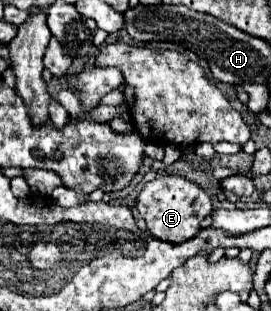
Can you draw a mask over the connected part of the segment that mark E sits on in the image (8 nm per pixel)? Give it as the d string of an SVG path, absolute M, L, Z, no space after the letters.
M162 173L154 181L146 183L136 203L136 209L144 217L150 233L168 243L184 243L186 239L192 239L200 231L200 223L212 207L212 197L200 185L168 173Z

